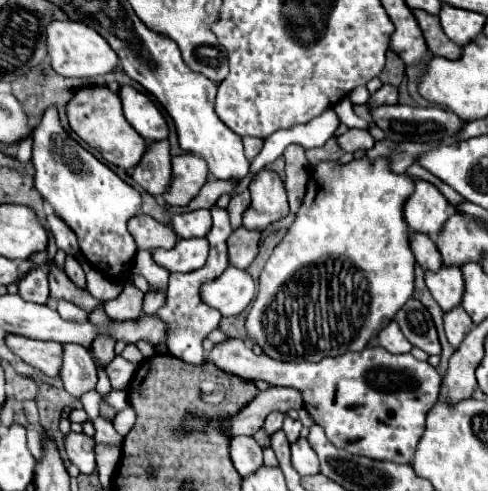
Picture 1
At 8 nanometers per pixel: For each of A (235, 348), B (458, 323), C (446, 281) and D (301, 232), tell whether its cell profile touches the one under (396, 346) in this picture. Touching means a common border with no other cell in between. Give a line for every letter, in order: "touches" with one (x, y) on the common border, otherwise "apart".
A: touches (388, 350)
B: apart
C: apart
D: touches (379, 330)

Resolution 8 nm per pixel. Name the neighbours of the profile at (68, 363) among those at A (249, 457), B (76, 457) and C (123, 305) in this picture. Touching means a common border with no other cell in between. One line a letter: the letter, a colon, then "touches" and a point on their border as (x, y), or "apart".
A: apart
B: apart
C: apart

